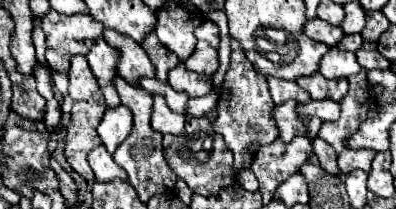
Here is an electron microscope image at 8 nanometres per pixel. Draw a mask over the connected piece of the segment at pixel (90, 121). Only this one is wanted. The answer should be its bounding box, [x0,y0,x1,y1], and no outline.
[65,56,105,182]

